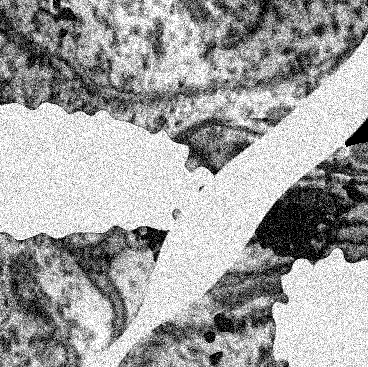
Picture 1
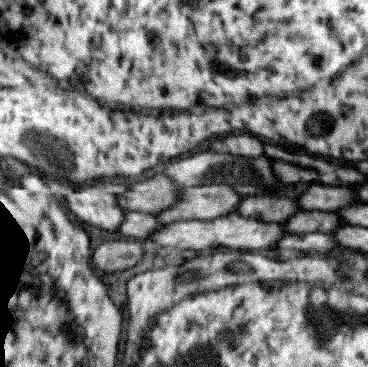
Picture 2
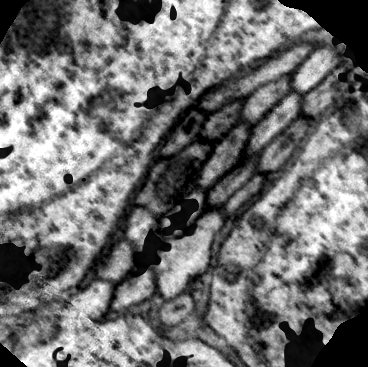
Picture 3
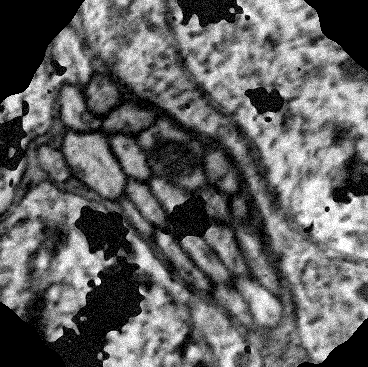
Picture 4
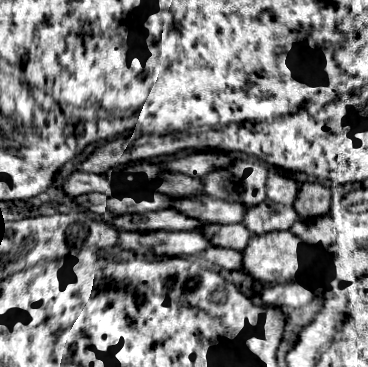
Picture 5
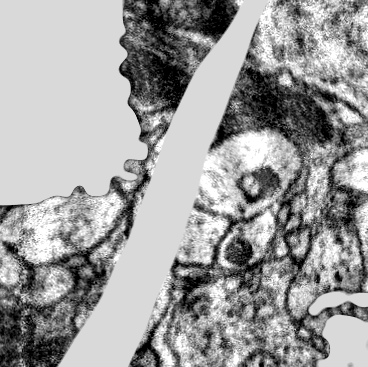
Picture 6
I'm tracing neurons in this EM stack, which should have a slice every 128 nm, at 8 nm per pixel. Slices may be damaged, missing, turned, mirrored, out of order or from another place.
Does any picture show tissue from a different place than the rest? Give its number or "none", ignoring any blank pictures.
6

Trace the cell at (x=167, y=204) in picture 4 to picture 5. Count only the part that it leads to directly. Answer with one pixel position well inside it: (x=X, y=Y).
(x=204, y=210)

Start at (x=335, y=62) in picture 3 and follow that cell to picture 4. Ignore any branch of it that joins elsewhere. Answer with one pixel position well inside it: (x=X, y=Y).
(x=266, y=311)

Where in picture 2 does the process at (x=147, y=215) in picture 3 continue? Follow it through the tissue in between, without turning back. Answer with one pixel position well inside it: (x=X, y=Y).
(x=208, y=196)

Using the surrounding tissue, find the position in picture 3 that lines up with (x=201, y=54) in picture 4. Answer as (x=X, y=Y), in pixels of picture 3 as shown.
(x=49, y=182)

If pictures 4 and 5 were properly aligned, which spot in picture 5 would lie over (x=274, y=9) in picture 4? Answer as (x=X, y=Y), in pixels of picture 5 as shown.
(x=249, y=19)

